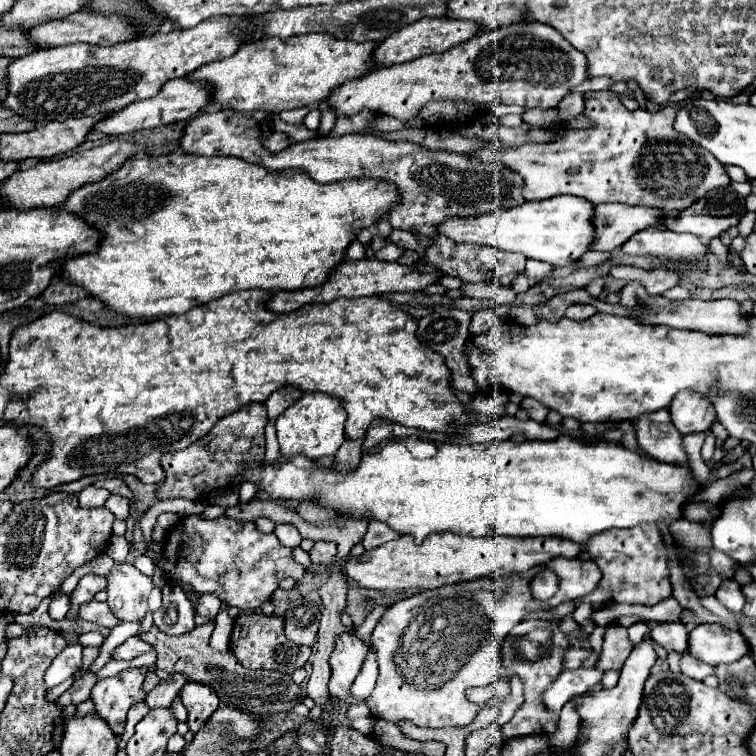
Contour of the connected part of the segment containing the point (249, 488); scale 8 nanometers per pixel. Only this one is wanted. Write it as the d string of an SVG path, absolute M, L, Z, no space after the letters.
M244 482L240 485L239 488L239 500L241 503L250 502L258 492L258 489L255 484L251 482Z

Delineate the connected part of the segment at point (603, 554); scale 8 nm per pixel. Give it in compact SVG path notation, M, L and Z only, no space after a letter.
M640 524L634 528L612 528L602 534L592 536L588 546L590 558L598 564L602 572L602 580L598 586L584 596L584 602L590 604L602 604L602 602L626 602L626 604L646 604L654 606L660 600L668 598L672 594L670 578L668 578L668 558L676 556L676 552L668 552L668 548L662 544L660 530L656 524Z

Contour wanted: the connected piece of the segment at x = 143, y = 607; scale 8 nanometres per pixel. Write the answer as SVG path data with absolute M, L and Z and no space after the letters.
M114 564L108 580L108 604L120 620L142 620L148 612L148 596L154 588L152 580L134 564Z

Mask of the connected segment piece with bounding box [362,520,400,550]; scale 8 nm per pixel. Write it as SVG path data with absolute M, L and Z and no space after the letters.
M370 520L368 532L364 534L362 544L364 544L366 550L372 550L372 548L376 548L376 546L386 544L388 540L396 540L398 536L400 536L400 534L398 534L398 532L392 532L392 530L388 528L388 524L378 522L378 520Z

